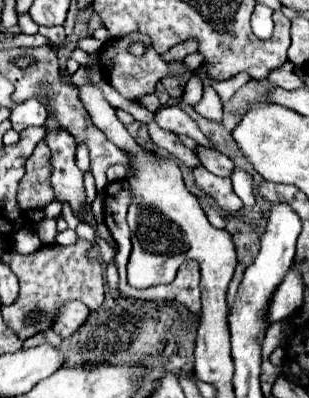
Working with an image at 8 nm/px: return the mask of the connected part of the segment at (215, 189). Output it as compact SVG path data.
M197 166L193 170L193 176L195 176L195 182L197 186L209 194L219 208L227 210L227 212L237 212L239 208L243 207L243 202L237 196L231 186L231 178L219 178L211 172L207 172L203 166Z

